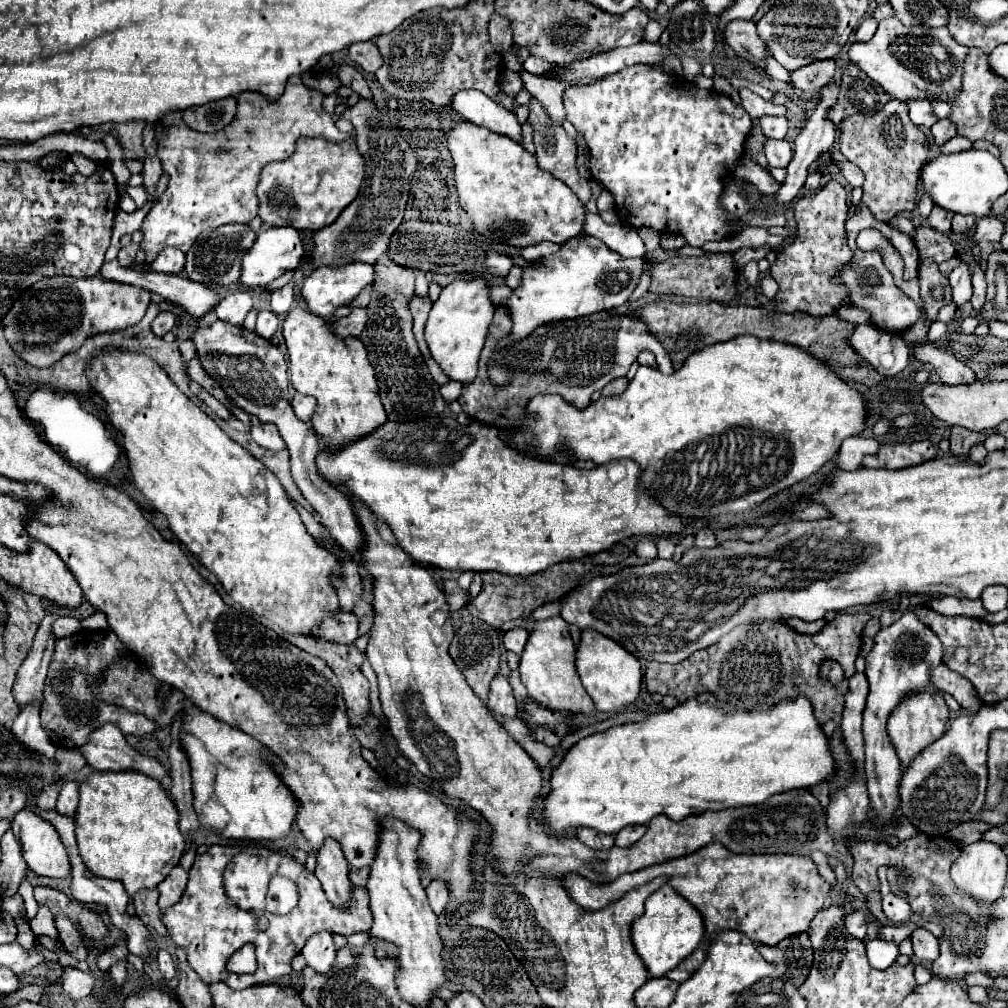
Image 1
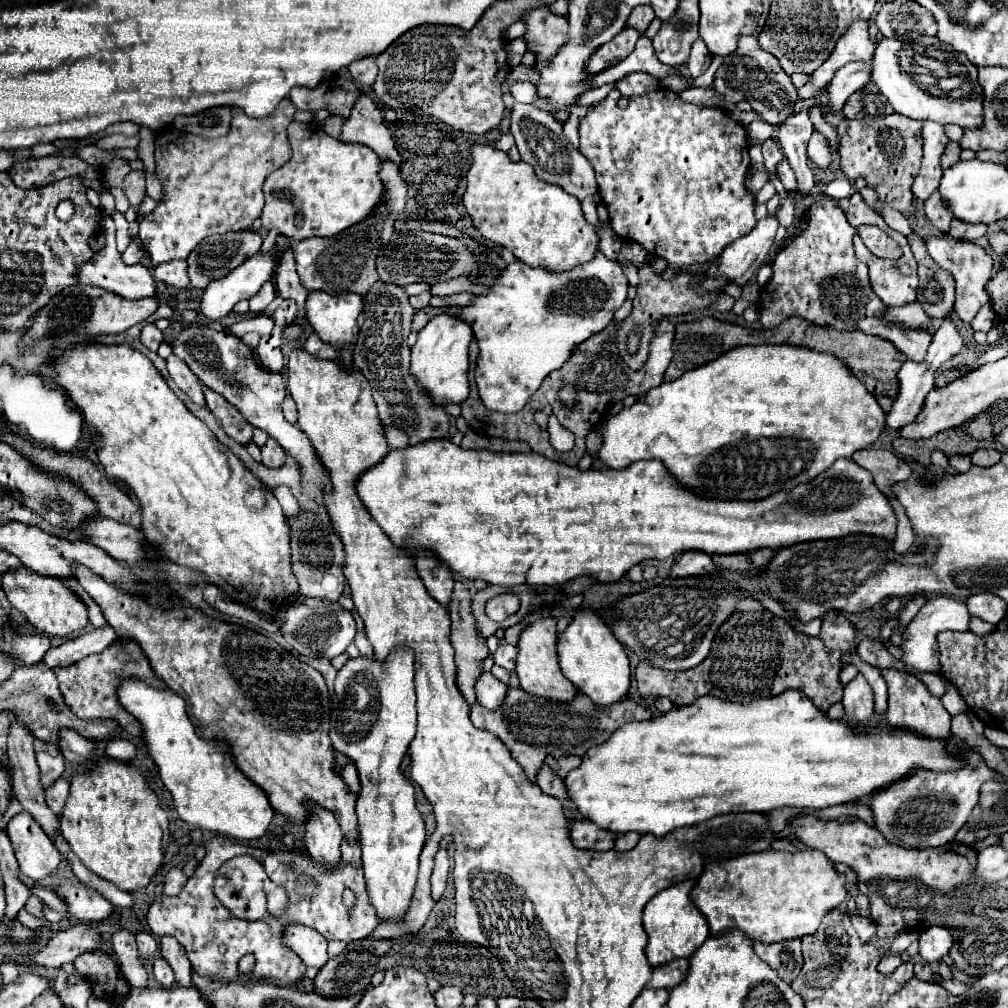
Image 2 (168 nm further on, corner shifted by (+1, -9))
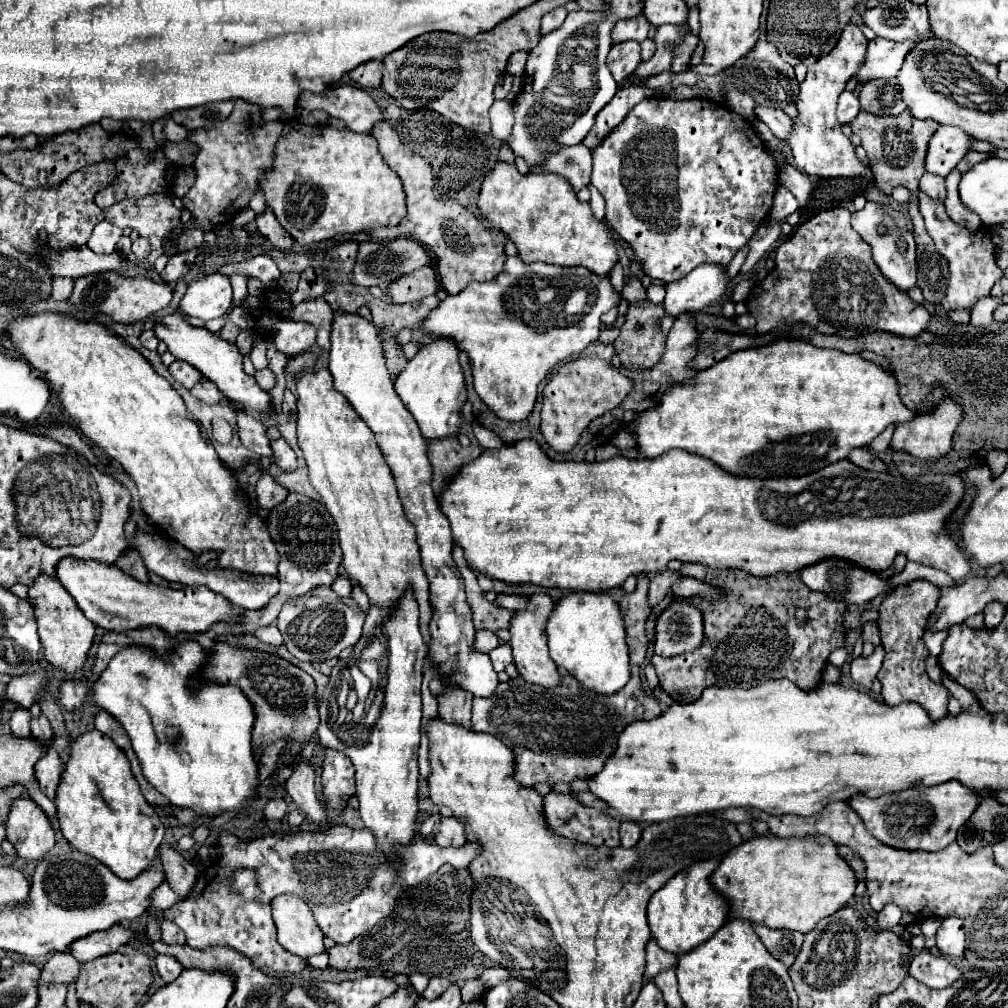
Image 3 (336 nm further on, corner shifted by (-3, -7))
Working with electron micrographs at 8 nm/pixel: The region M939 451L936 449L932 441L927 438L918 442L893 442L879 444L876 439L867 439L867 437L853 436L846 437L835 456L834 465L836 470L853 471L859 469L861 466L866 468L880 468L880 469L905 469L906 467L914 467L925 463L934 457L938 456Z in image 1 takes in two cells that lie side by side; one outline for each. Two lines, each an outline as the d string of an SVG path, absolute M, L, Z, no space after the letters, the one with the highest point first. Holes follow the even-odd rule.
M846 437L835 456L834 465L836 470L853 471L862 466L862 459L866 455L875 454L879 449L879 441L867 439L867 437Z
M927 438L918 442L883 443L877 453L863 457L862 467L880 469L905 469L925 463L938 456L939 451Z

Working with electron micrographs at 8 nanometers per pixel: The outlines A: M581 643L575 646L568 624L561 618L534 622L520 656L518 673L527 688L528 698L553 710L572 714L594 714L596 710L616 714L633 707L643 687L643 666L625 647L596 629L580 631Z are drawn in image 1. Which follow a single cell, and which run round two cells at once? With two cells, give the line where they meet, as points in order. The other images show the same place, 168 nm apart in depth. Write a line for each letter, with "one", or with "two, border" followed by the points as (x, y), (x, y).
A: two, border (576, 647), (574, 651), (576, 673), (596, 709)

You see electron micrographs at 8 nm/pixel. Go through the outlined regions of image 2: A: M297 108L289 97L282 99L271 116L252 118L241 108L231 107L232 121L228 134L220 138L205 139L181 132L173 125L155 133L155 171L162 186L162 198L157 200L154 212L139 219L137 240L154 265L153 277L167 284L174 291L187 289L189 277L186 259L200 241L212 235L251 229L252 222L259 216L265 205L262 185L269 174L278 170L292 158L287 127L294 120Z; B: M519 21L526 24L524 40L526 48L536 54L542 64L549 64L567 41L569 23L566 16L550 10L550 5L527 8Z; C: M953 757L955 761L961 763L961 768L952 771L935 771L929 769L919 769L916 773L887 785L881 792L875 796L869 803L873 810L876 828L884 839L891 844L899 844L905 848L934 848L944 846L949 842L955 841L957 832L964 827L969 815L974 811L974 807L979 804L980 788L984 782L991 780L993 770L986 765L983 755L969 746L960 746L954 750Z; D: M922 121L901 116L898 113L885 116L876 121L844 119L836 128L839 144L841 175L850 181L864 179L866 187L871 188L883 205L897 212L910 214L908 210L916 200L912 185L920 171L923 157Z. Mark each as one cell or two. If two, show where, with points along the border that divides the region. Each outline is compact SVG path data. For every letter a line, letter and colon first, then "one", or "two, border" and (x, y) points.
A: two, border (185, 259), (169, 259), (166, 262), (158, 263), (154, 267)
B: one
C: one
D: one

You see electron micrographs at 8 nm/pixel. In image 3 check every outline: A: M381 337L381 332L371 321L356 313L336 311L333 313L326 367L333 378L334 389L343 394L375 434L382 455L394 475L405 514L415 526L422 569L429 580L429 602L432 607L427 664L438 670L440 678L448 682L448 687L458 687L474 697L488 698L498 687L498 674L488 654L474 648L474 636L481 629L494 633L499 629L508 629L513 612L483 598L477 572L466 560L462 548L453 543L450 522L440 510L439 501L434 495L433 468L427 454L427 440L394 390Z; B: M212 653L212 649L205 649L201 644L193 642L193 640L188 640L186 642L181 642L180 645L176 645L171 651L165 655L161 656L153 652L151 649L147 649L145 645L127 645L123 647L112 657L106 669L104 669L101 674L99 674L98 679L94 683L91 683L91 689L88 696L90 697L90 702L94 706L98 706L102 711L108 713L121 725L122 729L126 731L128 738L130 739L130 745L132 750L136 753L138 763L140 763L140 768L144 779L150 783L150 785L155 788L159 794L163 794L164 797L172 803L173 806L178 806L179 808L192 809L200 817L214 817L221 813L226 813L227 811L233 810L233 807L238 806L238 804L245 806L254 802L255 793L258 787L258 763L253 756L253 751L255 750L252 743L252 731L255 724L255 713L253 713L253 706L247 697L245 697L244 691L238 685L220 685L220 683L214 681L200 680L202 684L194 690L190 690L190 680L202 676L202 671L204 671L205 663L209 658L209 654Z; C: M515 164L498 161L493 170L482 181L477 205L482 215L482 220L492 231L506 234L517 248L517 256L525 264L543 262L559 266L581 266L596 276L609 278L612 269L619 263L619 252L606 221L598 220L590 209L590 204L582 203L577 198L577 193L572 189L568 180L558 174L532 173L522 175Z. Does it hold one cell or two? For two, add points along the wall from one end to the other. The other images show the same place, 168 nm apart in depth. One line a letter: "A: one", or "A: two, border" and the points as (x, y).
A: two, border (454, 544), (452, 559), (463, 581), (464, 594), (477, 630)
B: one
C: one

